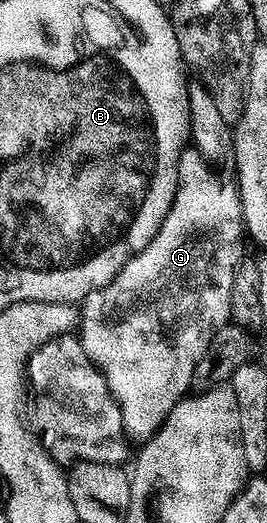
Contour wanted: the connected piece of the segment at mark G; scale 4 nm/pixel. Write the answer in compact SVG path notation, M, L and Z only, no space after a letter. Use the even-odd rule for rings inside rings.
M194 147L184 148L183 153L179 156L179 186L175 188L175 198L161 223L161 227L157 231L157 235L153 235L153 239L143 250L139 253L134 253L127 260L125 267L121 267L121 271L108 285L90 293L81 302L81 308L79 309L77 336L80 343L85 347L85 353L89 355L91 362L102 371L117 407L121 407L123 432L132 442L142 443L148 441L165 423L169 411L173 411L173 407L177 402L188 396L191 389L193 371L197 367L197 363L201 363L201 355L205 355L205 351L211 345L211 340L214 339L216 331L224 329L231 321L229 297L233 295L233 275L237 271L239 264L245 260L245 253L243 253L243 241L245 242L243 204L239 198L238 188L234 184L226 185L211 170L210 164L212 165L212 162L200 150Z

